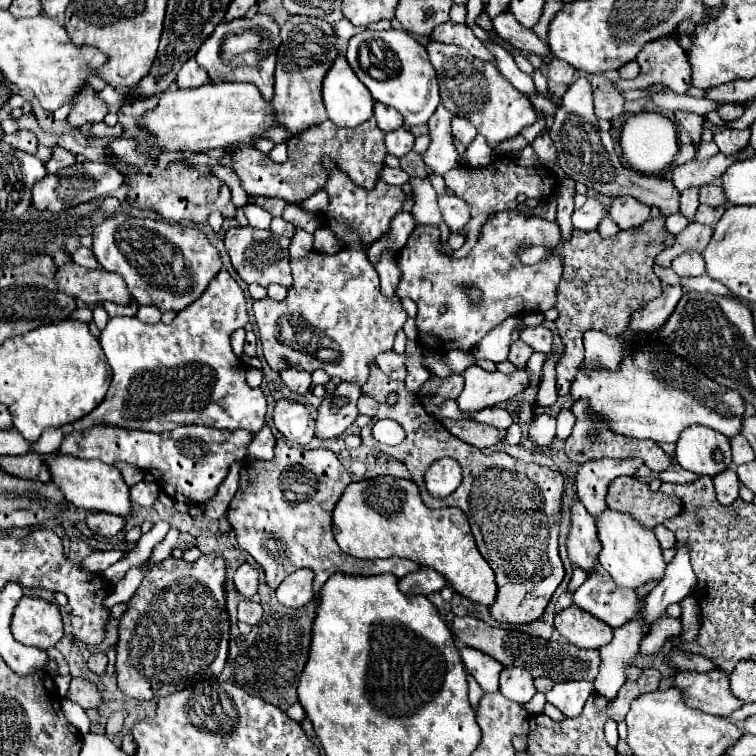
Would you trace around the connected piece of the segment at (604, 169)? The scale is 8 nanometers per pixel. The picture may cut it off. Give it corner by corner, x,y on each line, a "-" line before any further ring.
577,78
561,98
549,136
557,148
557,164
575,182
581,182
589,190
595,190
605,196
633,196
643,204
655,204
667,216
679,212
679,194
671,180
637,174
621,166
611,134
599,130
597,116
593,112
593,88
587,78

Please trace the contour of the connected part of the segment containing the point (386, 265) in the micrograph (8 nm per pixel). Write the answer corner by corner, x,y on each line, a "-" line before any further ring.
383,250
377,264
375,264
375,270
381,280
381,294
385,298
395,298
397,286
401,282
401,270
397,266
397,252

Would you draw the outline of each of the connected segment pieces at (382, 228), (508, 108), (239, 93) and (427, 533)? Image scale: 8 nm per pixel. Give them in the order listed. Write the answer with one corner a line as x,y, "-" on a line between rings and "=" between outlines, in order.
323,158
323,165
331,172
325,184
325,192
329,194
329,204
327,208
321,212
321,218
325,222
325,226
335,234
337,242
345,248
351,250
363,250
369,252
369,246
373,246
373,242
377,242
379,238
383,238
389,228
391,228
391,220
395,218
395,214
401,212
403,202
405,202
405,194
399,186
389,186
385,182
381,182
381,178
377,180
373,190
355,186
347,174
341,174
341,170
329,160
=
429,40
427,52
437,72
441,104
453,116
467,118
491,148
497,148
503,140
517,136
525,126
537,122
537,112
529,98
515,90
513,84
491,62
481,62
479,58
473,58
467,50
437,40
=
209,82
193,90
163,92
157,108
139,118
139,126
147,128
155,136
155,142
151,144
153,148
171,152
209,152
231,144
249,144
255,138
261,138
273,126
279,126
273,110
273,104
263,100
261,92
253,84
=
379,476
373,480
353,482
335,504
333,534
339,548
353,558
409,558
443,574
451,588
461,596
485,606
495,602
495,574
479,554
463,510
427,508
413,480

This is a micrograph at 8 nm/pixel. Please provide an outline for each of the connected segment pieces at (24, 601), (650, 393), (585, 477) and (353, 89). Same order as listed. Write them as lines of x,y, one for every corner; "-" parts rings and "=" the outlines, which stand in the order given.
23,596
13,612
13,636
17,642
41,650
55,646
63,636
57,604
35,596
=
665,286
663,294
659,298
647,302
645,308
631,314
627,330
633,330
637,334
637,342
633,342
631,354
627,354
621,360
617,370
593,368
591,372
577,374
573,378
573,384
569,390
571,398
587,400
589,402
587,416
597,418
599,422
609,426
609,430
613,430
615,434
623,434
623,436
631,436
631,438
647,438
657,444
663,444
663,442
677,442
681,430
691,424
709,426
713,430
719,430
727,438
739,434
739,430
741,430
741,416
745,410
741,394
737,390
729,390
729,388
723,388
721,384
713,382
699,368
693,368
685,358
681,358
669,346
665,346
665,342
661,342
661,338
659,338
659,330
665,326
667,318
673,314
681,296
683,296
683,288
=
639,458
599,460
583,464
577,474
577,494
587,512
597,516
601,510
605,510
605,496
611,480
615,480
617,476
635,476
641,466
643,462
=
339,54
325,76
323,102
329,120
341,128
355,128
367,122
373,116
375,106
369,90
365,90
365,86
357,82
353,70
349,70
343,54

